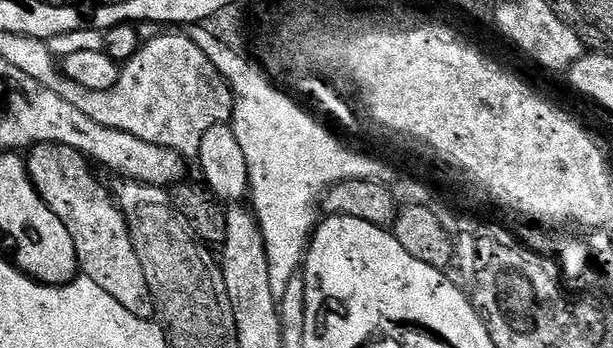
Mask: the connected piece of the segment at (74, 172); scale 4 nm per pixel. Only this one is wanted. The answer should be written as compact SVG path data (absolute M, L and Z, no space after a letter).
M42 143L34 145L26 153L26 164L28 166L28 178L32 180L33 187L42 195L46 207L66 223L66 231L70 231L70 239L74 239L76 258L80 264L79 272L83 276L94 279L106 295L118 299L130 315L138 315L138 319L153 320L156 317L156 304L150 295L150 283L146 283L146 275L142 271L142 263L134 249L134 243L128 230L128 220L120 206L116 204L115 196L107 189L98 178L92 174L93 166L87 157L82 156L74 147L66 147L58 143Z

